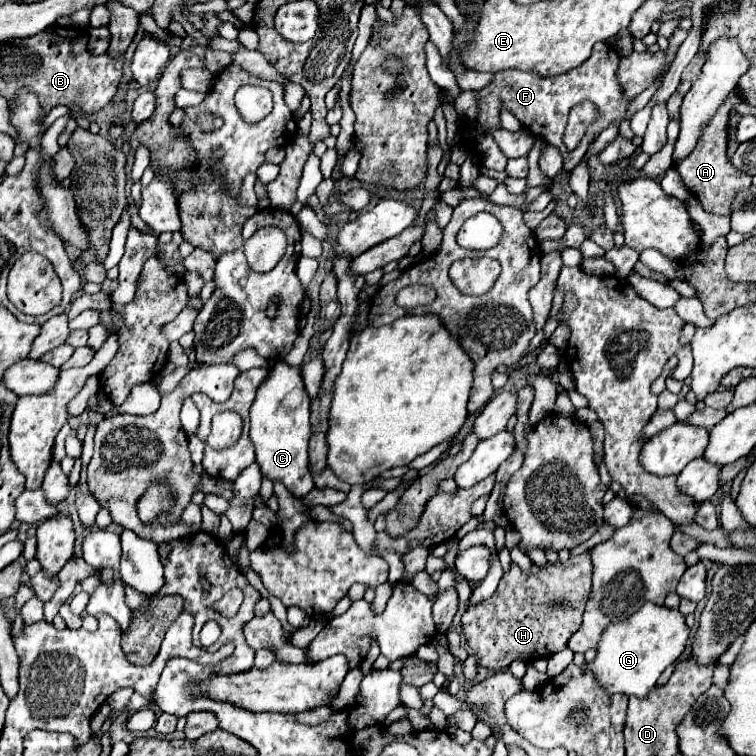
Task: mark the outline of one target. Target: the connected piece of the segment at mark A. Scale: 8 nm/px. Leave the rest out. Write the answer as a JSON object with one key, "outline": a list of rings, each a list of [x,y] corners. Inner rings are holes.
{"outline":[[[734,89],[726,101],[718,107],[718,111],[714,113],[714,117],[710,119],[710,123],[702,129],[702,135],[694,147],[694,151],[684,157],[682,161],[674,163],[676,171],[680,173],[684,185],[692,191],[694,197],[698,197],[698,201],[702,203],[704,211],[712,211],[712,213],[728,213],[728,205],[730,205],[730,197],[734,197],[734,193],[742,187],[750,187],[752,177],[746,171],[734,169],[734,165],[728,161],[726,157],[726,149],[728,149],[728,121],[730,121],[730,113],[732,109],[742,103],[742,95],[740,89]]]}

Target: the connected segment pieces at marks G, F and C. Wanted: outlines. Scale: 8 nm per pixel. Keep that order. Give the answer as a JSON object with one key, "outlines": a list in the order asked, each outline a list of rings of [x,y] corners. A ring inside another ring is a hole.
{"outlines":[[[[646,603],[638,613],[606,627],[598,643],[596,659],[588,663],[588,667],[606,693],[636,695],[642,699],[656,685],[664,669],[682,655],[688,633],[690,629],[686,627],[684,617],[678,609]]],[[[598,43],[598,45],[594,45],[592,55],[582,65],[578,65],[572,71],[562,73],[558,77],[538,77],[536,73],[520,73],[516,69],[496,73],[494,79],[484,89],[480,89],[476,95],[480,113],[478,113],[476,123],[472,123],[472,135],[462,137],[464,145],[470,147],[470,151],[474,151],[486,167],[496,169],[496,171],[504,171],[506,155],[496,145],[496,141],[492,137],[492,129],[500,127],[500,111],[508,109],[532,135],[536,135],[536,137],[544,139],[546,143],[560,149],[560,153],[564,157],[562,171],[570,173],[586,155],[592,137],[598,135],[604,127],[608,127],[612,123],[620,125],[620,121],[626,117],[628,103],[626,103],[622,87],[616,79],[618,61],[620,61],[618,51],[614,47],[610,47],[606,43]],[[582,101],[594,103],[594,107],[598,109],[598,119],[588,127],[588,137],[582,137],[578,147],[574,151],[568,151],[566,145],[562,143],[562,133],[566,129],[570,109]]],[[[276,363],[270,377],[258,389],[258,397],[250,407],[250,441],[256,449],[256,463],[262,477],[280,481],[286,489],[302,499],[314,487],[308,469],[308,437],[310,437],[310,397],[304,391],[300,373],[296,367]]]]}

